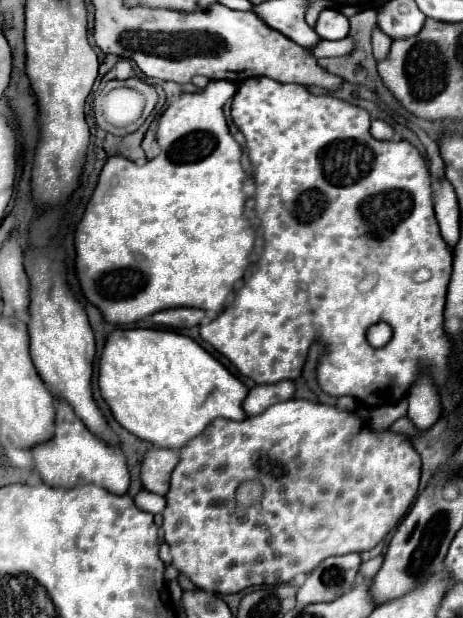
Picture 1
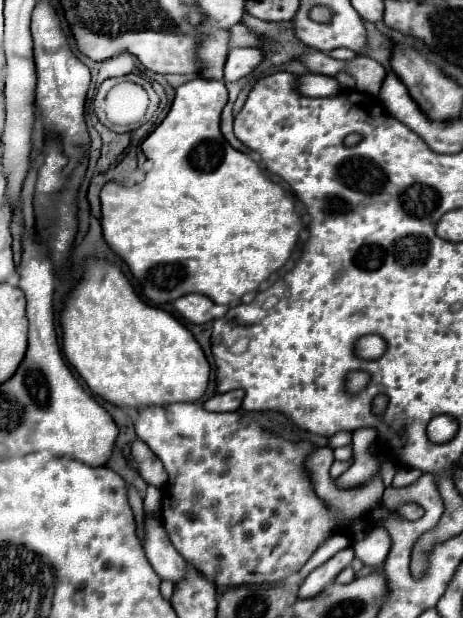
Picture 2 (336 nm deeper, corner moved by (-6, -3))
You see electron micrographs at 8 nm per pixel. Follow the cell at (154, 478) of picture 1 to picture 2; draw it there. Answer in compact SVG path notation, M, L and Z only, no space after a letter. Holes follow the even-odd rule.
M141 439L133 441L131 445L131 453L139 465L139 475L145 479L145 483L155 485L155 487L163 487L167 483L167 471L161 463L161 459L149 449L147 443L143 443Z

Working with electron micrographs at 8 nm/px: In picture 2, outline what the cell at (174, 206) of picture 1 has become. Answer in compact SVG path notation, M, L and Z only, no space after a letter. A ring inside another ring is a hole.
M193 79L177 87L171 111L143 141L143 151L151 151L153 161L153 169L143 183L137 183L137 187L107 183L101 191L103 237L129 265L143 287L143 297L155 305L175 301L189 291L207 295L219 305L229 305L245 293L257 291L271 273L287 263L303 229L295 201L285 189L269 181L249 155L235 151L221 135L219 117L225 103L227 89L221 81Z

